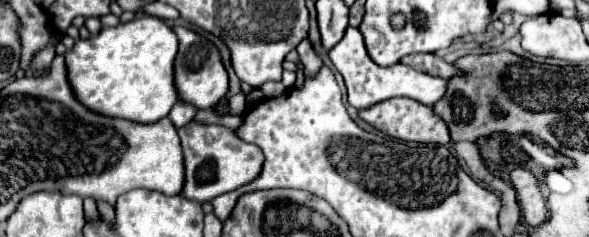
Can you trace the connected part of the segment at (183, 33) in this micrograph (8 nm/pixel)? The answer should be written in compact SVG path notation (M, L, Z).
M174 27L174 33L178 37L180 49L174 61L174 85L178 91L178 99L184 103L194 105L196 109L210 109L214 107L228 91L228 75L220 61L218 49L198 33L186 27Z

